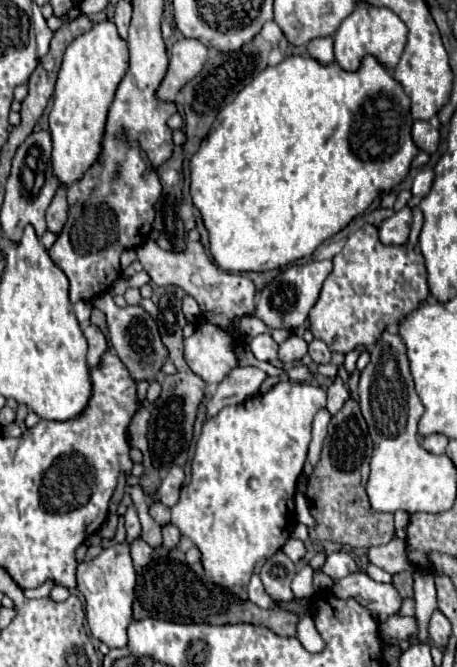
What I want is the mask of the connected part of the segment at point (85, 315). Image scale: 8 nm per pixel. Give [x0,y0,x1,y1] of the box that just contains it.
[74,301,92,329]

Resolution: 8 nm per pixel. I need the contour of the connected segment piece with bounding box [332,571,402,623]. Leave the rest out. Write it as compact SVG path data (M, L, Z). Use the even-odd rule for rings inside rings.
M364 571L350 573L348 577L336 581L332 591L336 597L356 597L376 619L380 619L380 623L384 623L390 615L396 615L402 605L402 597L390 583L378 583Z

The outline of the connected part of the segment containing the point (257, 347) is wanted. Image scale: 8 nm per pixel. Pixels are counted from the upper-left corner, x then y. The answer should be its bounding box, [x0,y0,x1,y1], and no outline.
[250,335,278,361]

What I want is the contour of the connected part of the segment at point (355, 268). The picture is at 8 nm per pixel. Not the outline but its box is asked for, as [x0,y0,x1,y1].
[310,223,428,353]

